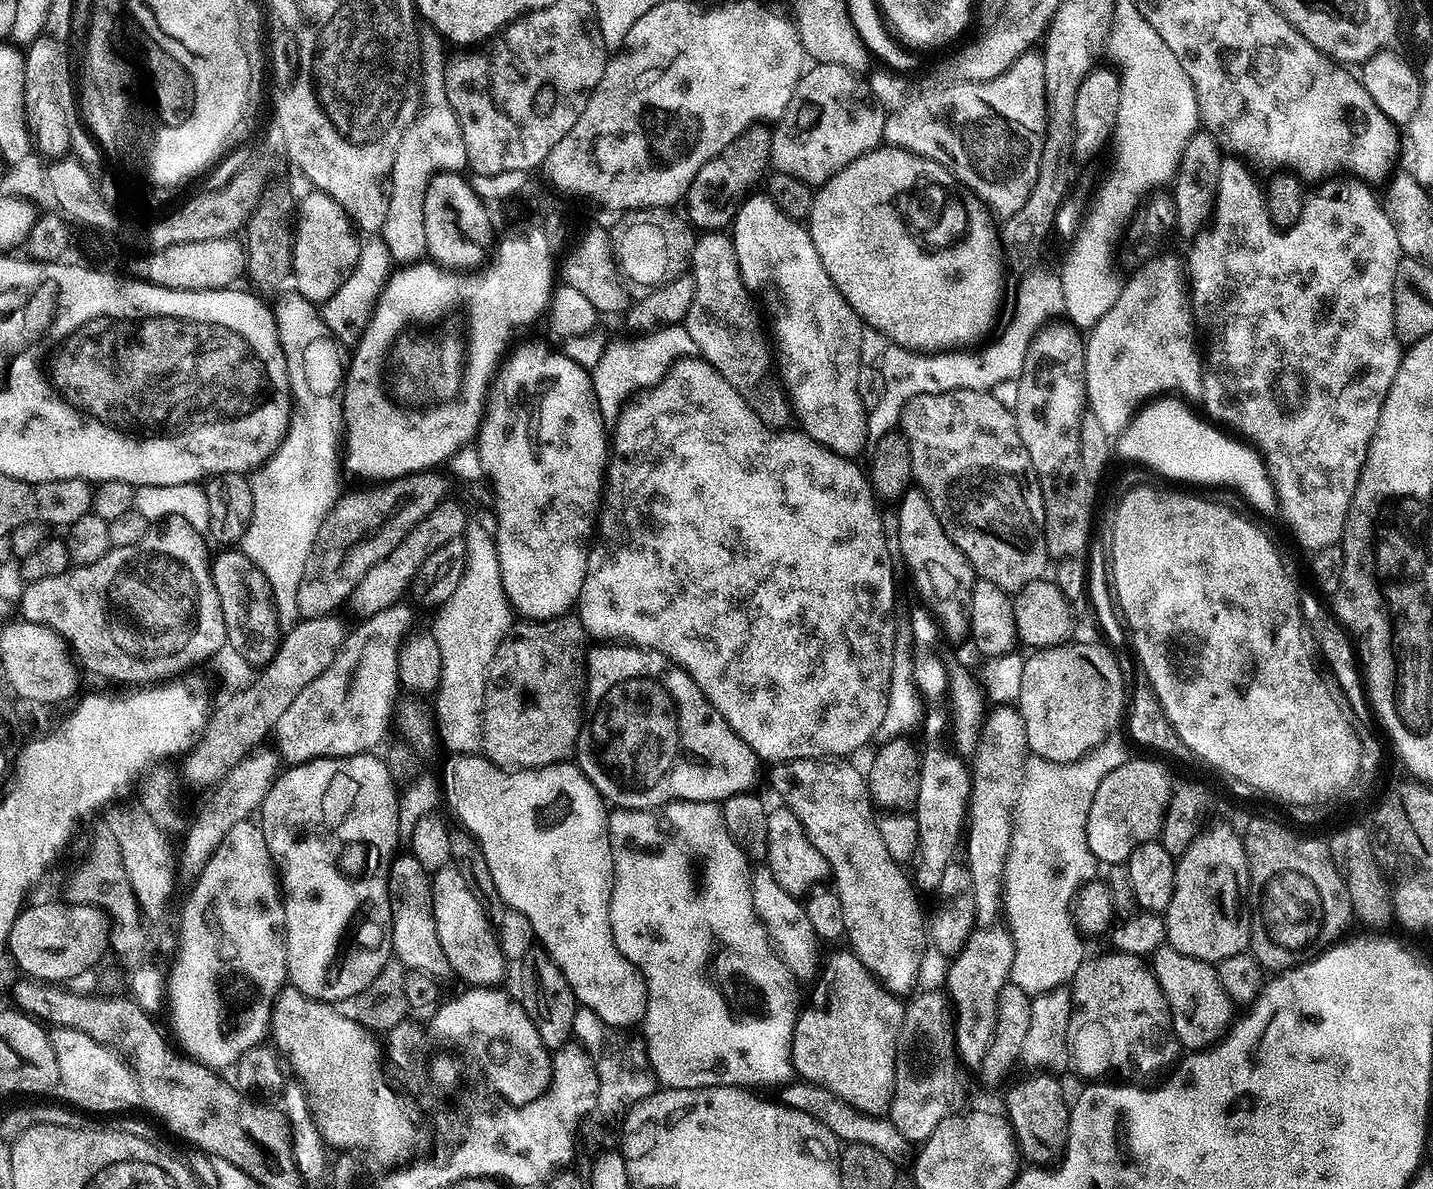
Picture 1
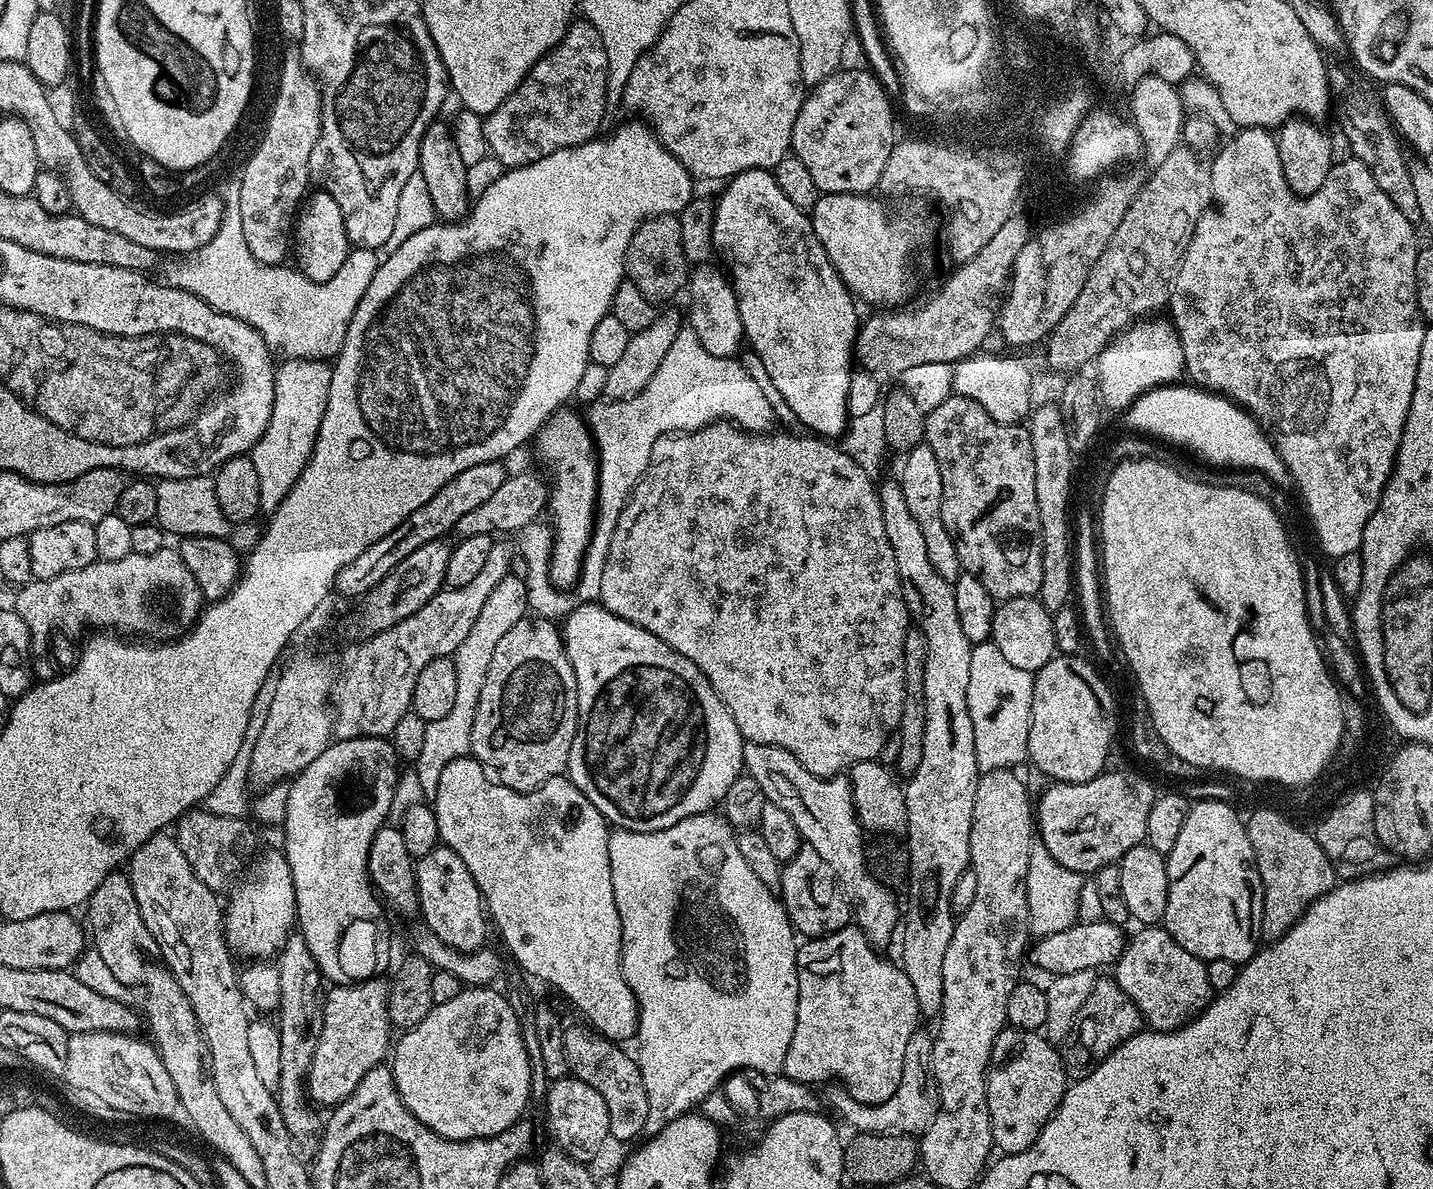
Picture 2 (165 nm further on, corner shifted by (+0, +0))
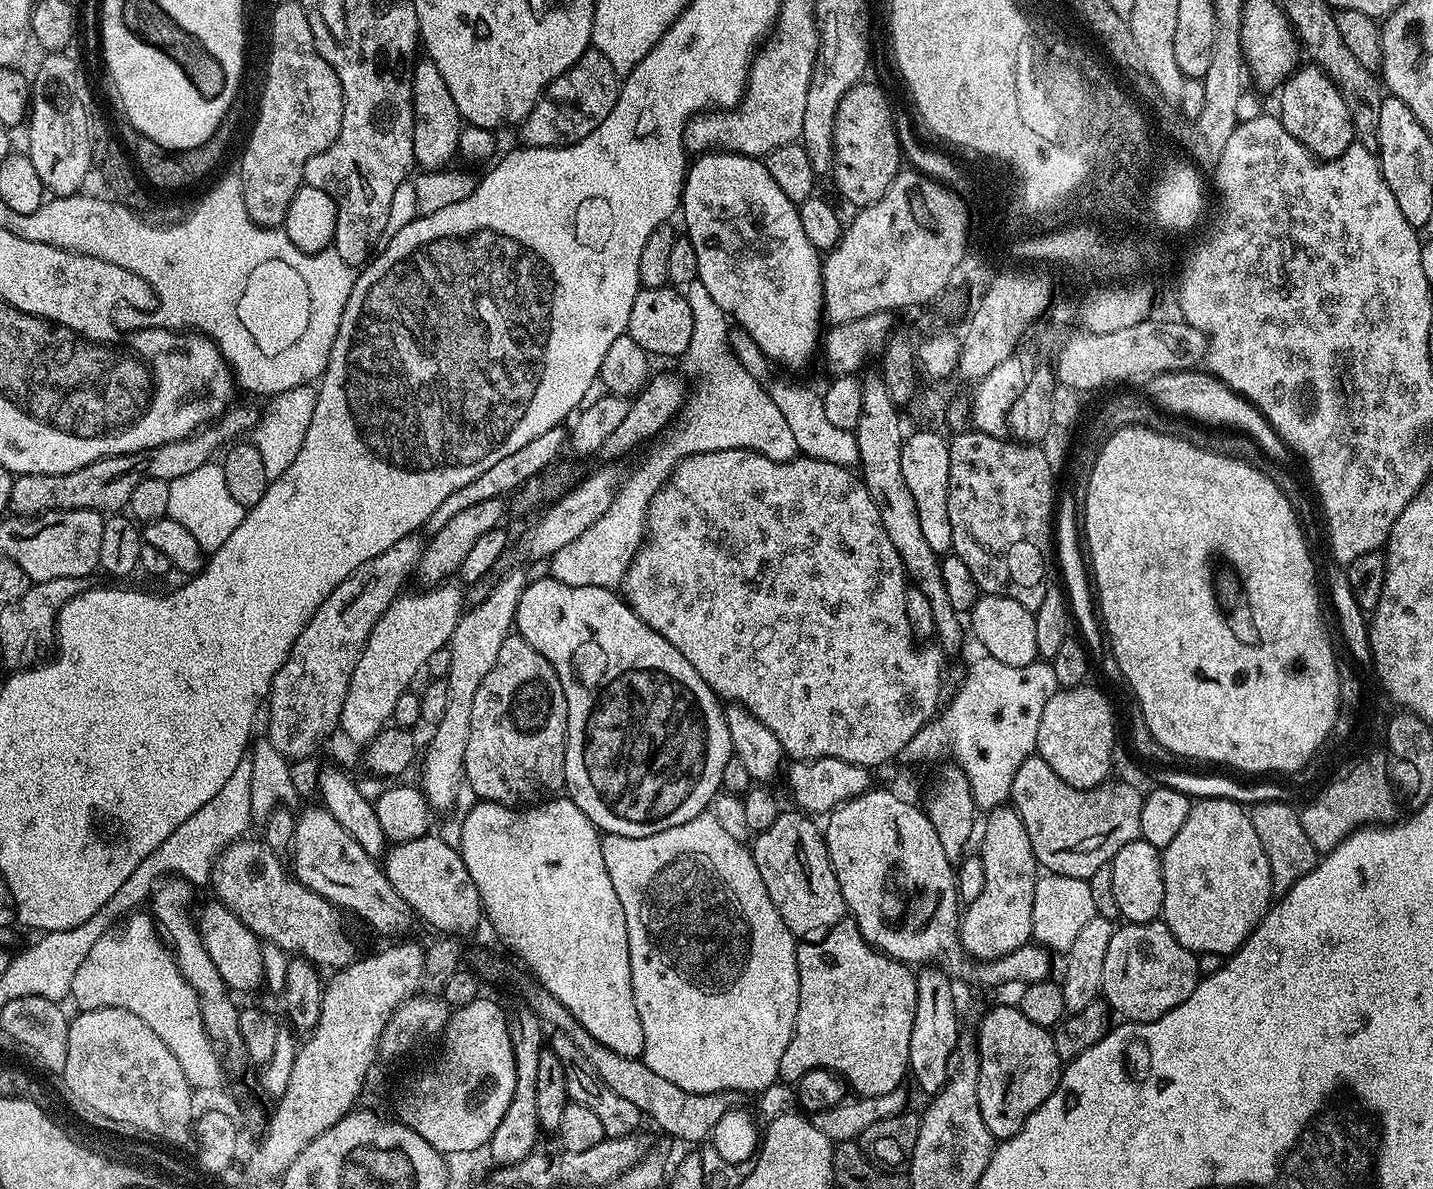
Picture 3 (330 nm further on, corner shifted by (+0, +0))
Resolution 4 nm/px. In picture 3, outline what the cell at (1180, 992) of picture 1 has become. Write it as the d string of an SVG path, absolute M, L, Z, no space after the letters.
M1163 919L1145 924L1121 923L1114 938L1110 938L1106 963L1102 966L1103 1003L1124 1022L1145 1024L1162 1018L1162 1014L1186 1002L1200 985L1202 973L1196 957L1197 953L1182 946L1182 942L1170 934Z

